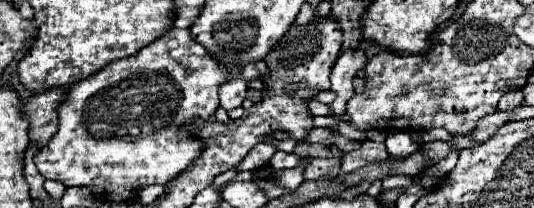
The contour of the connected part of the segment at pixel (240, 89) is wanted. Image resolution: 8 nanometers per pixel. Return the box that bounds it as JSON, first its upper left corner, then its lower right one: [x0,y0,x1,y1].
[220,77,246,111]

